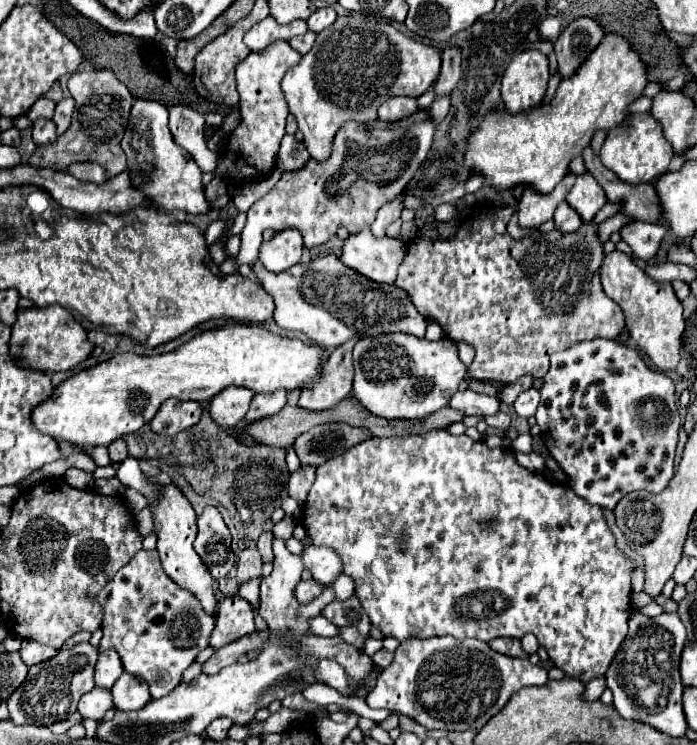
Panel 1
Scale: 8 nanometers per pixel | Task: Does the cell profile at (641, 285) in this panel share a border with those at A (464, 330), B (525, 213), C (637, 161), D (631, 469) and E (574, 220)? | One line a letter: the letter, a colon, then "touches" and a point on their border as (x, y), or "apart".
A: touches (608, 295)
B: apart
C: apart
D: touches (648, 361)
E: apart

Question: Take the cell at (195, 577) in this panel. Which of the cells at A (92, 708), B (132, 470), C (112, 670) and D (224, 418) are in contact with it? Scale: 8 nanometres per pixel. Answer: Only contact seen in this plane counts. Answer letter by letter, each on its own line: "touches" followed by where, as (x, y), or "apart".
A: apart
B: touches (157, 496)
C: apart
D: apart

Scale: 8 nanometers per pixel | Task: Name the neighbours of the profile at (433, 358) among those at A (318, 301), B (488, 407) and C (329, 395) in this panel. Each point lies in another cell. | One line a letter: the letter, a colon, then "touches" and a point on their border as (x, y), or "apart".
A: touches (392, 332)
B: touches (452, 396)
C: touches (353, 367)

